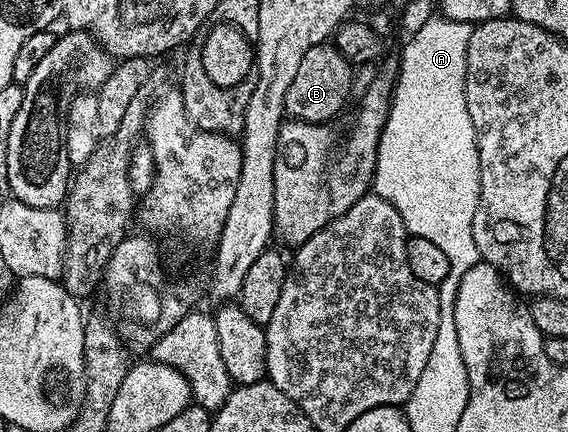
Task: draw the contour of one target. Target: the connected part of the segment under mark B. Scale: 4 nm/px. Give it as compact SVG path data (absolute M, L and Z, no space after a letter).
M332 44L311 47L299 62L299 71L287 87L285 112L290 118L308 121L311 125L332 122L332 117L345 105L349 92L353 89L354 66Z

